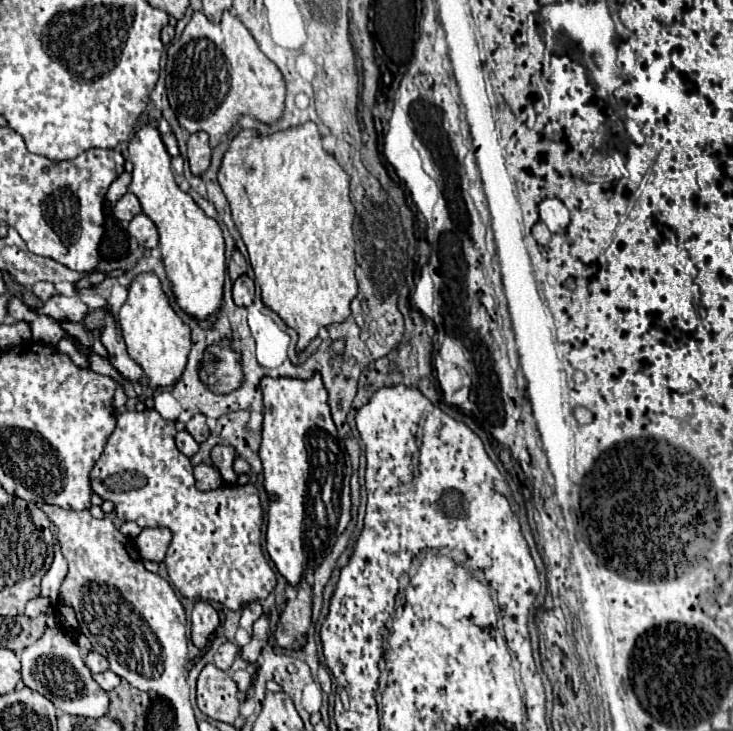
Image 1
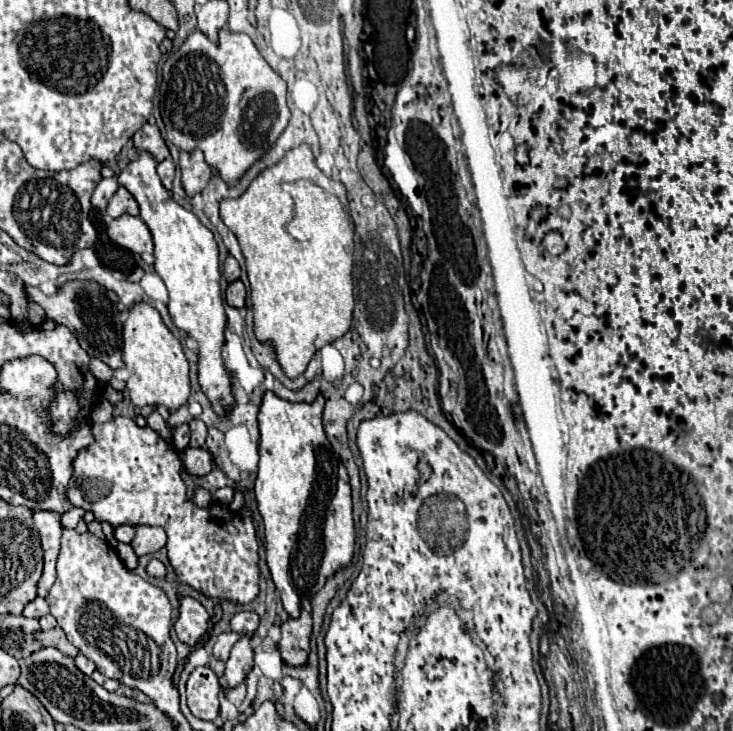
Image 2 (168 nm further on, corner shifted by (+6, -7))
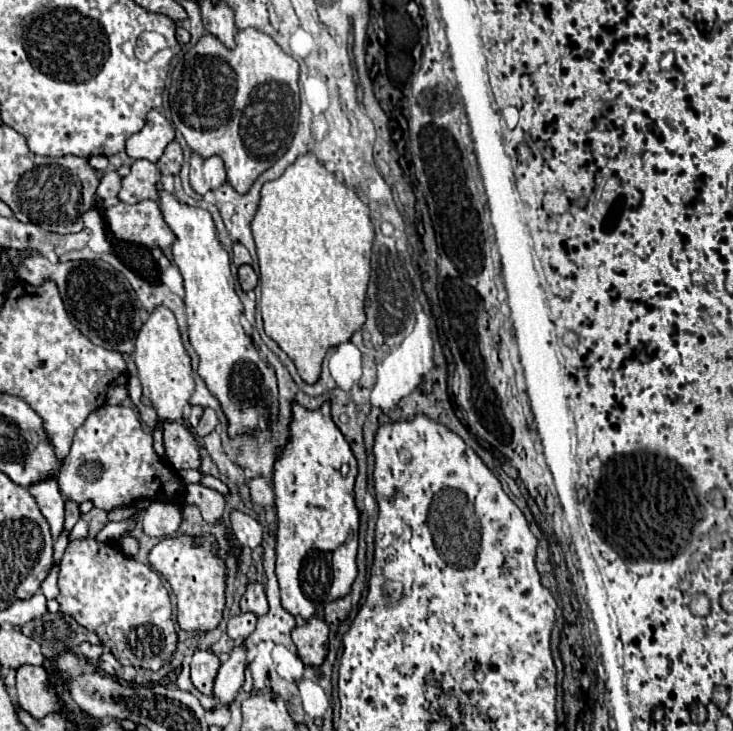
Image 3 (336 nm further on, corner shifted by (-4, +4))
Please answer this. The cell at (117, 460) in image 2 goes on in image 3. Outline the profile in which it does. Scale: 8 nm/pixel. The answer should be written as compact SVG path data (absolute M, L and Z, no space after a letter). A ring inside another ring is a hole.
M103 405L97 411L93 411L87 421L77 429L71 453L65 457L63 467L59 471L59 489L63 495L67 495L75 503L91 501L95 507L103 511L111 511L115 507L123 505L135 505L139 501L181 501L183 495L183 483L173 467L163 461L155 449L153 449L153 435L147 431L139 419L139 413L133 407L125 405Z

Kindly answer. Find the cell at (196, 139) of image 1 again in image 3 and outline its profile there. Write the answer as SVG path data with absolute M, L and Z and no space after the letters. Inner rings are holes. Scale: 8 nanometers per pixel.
M193 153L189 163L191 163L191 175L189 175L191 187L199 195L205 195L207 191L213 191L227 181L225 165L223 165L223 159L219 155L211 155L211 157L203 159L197 153Z

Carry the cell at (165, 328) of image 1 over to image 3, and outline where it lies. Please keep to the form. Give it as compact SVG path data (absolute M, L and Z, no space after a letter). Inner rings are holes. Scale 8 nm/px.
M157 305L149 313L149 319L141 325L141 331L135 339L133 361L137 365L137 375L143 385L143 395L153 403L159 419L181 421L185 405L189 403L191 393L195 391L195 381L193 381L191 357L185 351L185 345L171 309Z

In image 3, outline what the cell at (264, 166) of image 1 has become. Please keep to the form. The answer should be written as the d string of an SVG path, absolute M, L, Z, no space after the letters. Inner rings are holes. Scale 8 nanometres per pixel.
M309 151L297 157L295 163L291 163L285 173L273 181L267 181L261 189L261 199L259 199L259 207L257 213L251 221L251 231L255 237L255 245L257 245L257 257L259 257L259 279L261 279L261 315L265 321L265 333L289 355L289 359L295 363L299 375L303 377L305 383L315 383L319 379L321 373L321 361L327 353L329 347L335 347L339 343L345 343L351 339L351 335L361 329L361 325L365 323L365 311L363 311L363 303L365 303L365 291L367 291L367 281L371 275L371 243L373 243L373 225L369 221L369 207L359 199L357 191L349 185L345 185L341 179L337 179L335 173L327 171L317 157Z

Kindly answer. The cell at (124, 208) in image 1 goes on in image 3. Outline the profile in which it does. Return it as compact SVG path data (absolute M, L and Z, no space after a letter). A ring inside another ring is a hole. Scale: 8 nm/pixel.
M135 161L131 165L131 173L123 177L123 189L119 191L119 199L123 203L139 203L145 199L157 199L155 183L159 181L161 173L155 163L151 161Z

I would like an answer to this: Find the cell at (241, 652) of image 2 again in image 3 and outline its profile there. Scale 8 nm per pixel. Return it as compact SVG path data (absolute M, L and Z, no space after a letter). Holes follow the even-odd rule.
M235 645L229 659L225 663L221 663L221 669L215 677L215 687L213 687L213 697L219 701L219 705L223 703L231 703L237 697L237 691L241 689L245 677L245 669L247 669L249 661L247 661L247 649L245 645Z

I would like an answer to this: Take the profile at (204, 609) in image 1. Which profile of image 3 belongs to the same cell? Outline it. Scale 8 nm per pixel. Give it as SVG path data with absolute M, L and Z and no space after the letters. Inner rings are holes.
M179 535L161 539L149 551L149 561L177 595L177 621L183 631L209 631L219 625L225 607L225 565L219 557L205 547L193 547L191 537Z

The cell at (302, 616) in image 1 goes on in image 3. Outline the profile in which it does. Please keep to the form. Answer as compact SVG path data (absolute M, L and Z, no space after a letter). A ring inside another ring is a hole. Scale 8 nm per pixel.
M313 615L305 625L299 625L291 631L293 643L297 645L297 655L305 665L319 667L327 655L327 635L329 627L323 619Z

